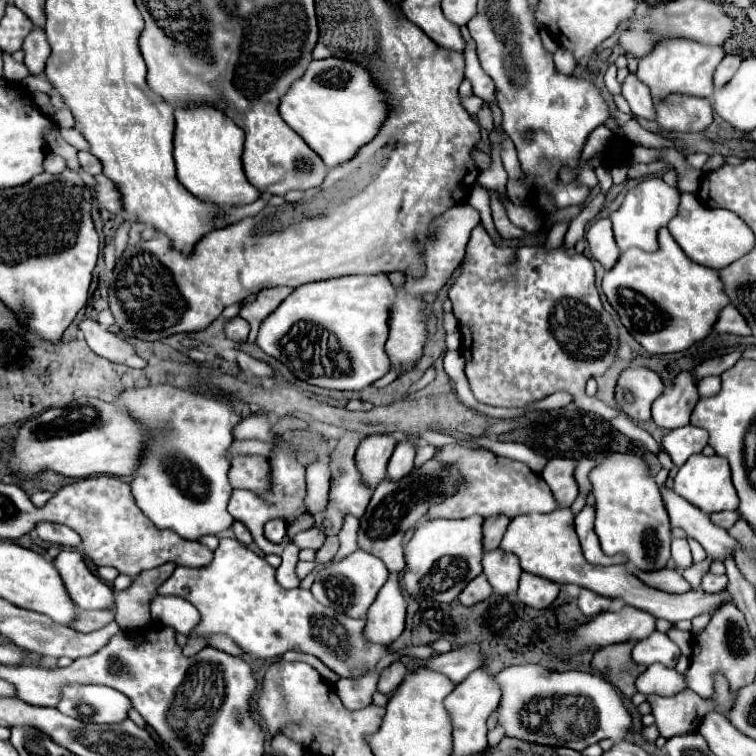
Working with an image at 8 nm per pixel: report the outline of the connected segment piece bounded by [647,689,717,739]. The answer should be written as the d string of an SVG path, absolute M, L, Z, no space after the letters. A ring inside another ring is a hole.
M683 689L681 693L671 695L671 697L651 695L647 697L647 701L653 707L655 725L659 727L661 735L667 739L697 731L703 715L717 707L715 701L703 699L691 689ZM693 707L695 707L695 723L693 723Z

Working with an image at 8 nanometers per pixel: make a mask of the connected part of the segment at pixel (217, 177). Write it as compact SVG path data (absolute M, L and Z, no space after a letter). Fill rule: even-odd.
M201 105L189 109L175 109L175 163L177 163L177 179L183 187L193 193L197 199L217 205L217 207L237 207L249 205L261 197L259 189L255 189L243 171L243 143L245 133L217 107Z

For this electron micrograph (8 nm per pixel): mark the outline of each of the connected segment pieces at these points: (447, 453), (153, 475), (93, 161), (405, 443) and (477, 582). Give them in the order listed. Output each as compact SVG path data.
M451 443L439 449L435 455L441 461L447 461L451 465L457 465L459 473L463 473L463 483L459 485L457 493L437 505L435 509L429 509L425 519L445 517L445 519L465 519L471 515L491 517L491 515L507 515L517 517L525 513L551 513L557 509L557 499L553 497L549 485L545 479L531 471L525 463L499 457L491 451L471 451L461 447L459 443Z
M157 385L123 391L117 405L139 417L143 425L165 431L151 437L147 461L133 475L131 489L139 509L159 529L171 529L191 541L229 529L235 519L227 511L233 491L227 479L227 449L231 445L231 425L237 421L231 403L183 393L183 389L171 389L171 385Z
M79 151L79 163L83 165L83 169L87 171L91 171L93 173L93 167L95 167L95 175L99 175L101 173L101 163L99 163L99 159L97 157L93 157L91 153L81 153Z
M403 439L397 443L391 459L389 459L389 467L387 473L391 477L405 477L411 469L413 469L413 461L415 461L415 445L411 445L409 439Z
M485 575L475 577L473 581L467 583L467 587L459 593L459 601L463 601L463 605L475 605L479 601L485 601L491 595L491 585L487 581Z

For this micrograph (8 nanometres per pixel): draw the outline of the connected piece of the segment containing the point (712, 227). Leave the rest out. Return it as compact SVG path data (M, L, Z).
M681 193L679 199L681 199L679 209L669 223L669 231L691 261L711 269L723 269L737 261L739 257L743 257L745 253L749 253L751 247L755 245L753 231L733 211L703 207L693 193Z

